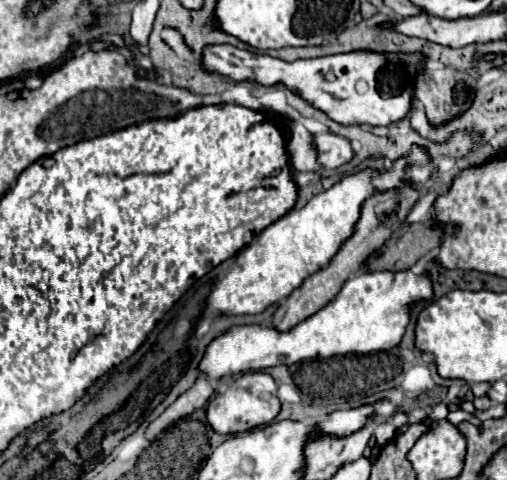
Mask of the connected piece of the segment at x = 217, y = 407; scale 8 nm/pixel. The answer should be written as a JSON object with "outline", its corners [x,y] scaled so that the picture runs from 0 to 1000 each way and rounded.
{"outline":[[[489,773],[473,781],[442,819],[426,823],[410,840],[410,881],[434,906],[481,902],[513,885],[529,885],[552,856],[552,835],[544,827],[544,798],[533,781],[513,773]]]}

